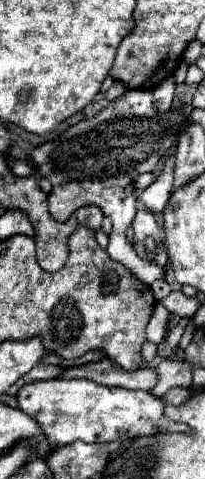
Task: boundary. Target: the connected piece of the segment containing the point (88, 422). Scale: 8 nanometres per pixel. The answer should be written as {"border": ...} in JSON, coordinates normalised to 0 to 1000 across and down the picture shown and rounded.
{"border":[[[234,791],[166,795],[88,812],[88,850],[205,887],[234,921],[273,933],[341,929],[371,916],[410,925],[605,921],[771,900],[917,900],[907,887],[800,871],[800,837],[722,816],[507,808],[429,791]]]}

